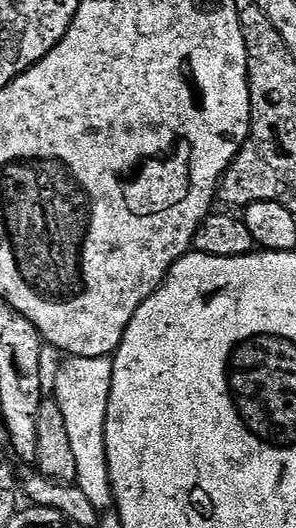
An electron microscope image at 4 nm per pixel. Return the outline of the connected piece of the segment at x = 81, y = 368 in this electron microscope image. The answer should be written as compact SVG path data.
M68 357L59 364L54 376L56 404L66 417L66 433L70 433L70 445L76 451L76 464L80 472L76 475L75 486L90 497L97 509L109 506L112 499L112 482L108 476L108 462L104 448L104 422L112 384L112 359L105 357Z

